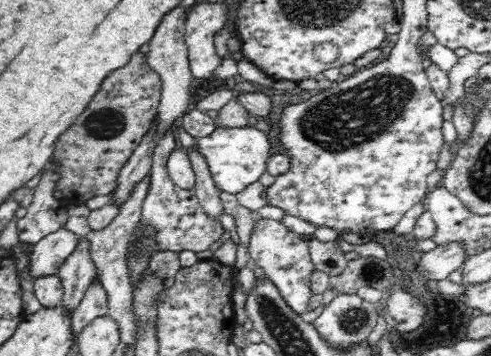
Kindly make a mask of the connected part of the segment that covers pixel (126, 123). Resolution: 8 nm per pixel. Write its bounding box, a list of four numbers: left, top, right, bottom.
[51,51,161,205]

